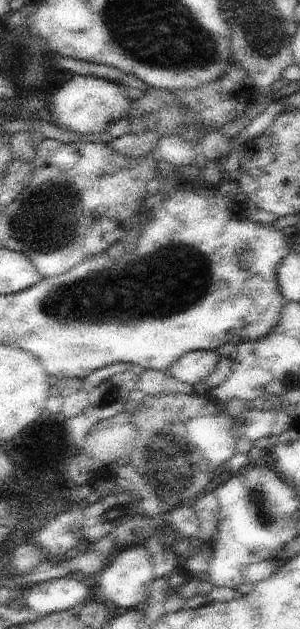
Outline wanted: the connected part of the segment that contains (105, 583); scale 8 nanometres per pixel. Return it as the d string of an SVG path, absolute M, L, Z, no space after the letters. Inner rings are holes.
M131 546L125 552L121 552L99 576L97 576L97 586L95 586L95 594L103 600L103 602L111 602L117 606L119 612L125 610L135 610L139 608L137 604L145 602L145 598L151 592L151 584L155 582L153 576L153 564L151 564L151 556L147 554L145 546Z

